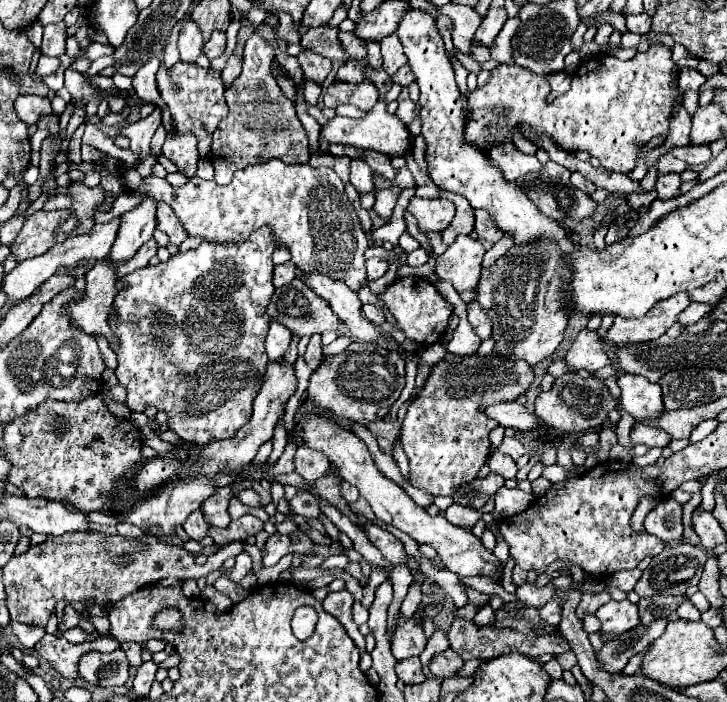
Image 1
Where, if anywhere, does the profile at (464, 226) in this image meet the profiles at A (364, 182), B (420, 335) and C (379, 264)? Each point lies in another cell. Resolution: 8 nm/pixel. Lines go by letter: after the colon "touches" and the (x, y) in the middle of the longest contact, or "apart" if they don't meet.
A: apart
B: apart
C: apart

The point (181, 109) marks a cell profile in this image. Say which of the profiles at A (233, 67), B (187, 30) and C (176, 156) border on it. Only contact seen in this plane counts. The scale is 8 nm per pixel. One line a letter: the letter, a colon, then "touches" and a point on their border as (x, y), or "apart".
A: touches (223, 80)
B: touches (187, 61)
C: touches (188, 131)

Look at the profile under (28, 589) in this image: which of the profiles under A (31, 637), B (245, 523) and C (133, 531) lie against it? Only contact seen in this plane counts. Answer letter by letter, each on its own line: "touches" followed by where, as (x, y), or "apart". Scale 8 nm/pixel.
A: touches (27, 623)
B: touches (234, 541)
C: touches (130, 538)

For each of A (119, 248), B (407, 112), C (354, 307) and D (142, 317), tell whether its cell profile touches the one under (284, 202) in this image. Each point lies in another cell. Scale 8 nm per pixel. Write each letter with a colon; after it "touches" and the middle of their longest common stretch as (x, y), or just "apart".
A: touches (151, 197)
B: apart
C: touches (332, 278)
D: touches (248, 237)

